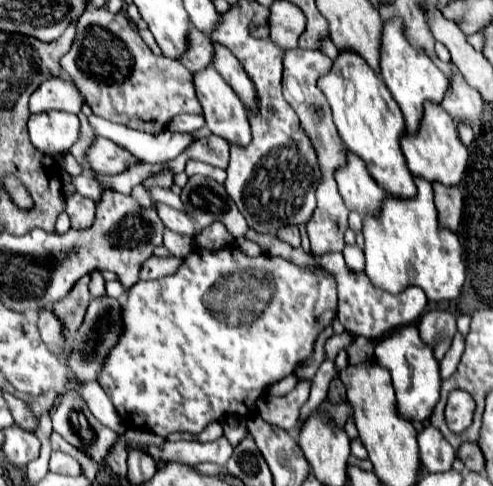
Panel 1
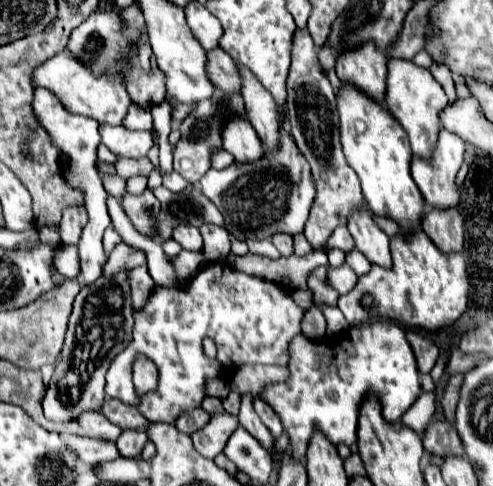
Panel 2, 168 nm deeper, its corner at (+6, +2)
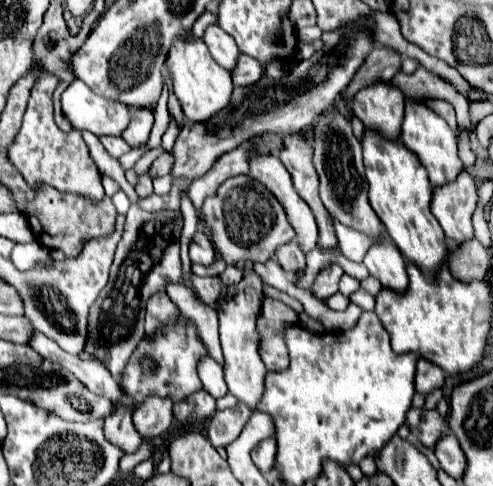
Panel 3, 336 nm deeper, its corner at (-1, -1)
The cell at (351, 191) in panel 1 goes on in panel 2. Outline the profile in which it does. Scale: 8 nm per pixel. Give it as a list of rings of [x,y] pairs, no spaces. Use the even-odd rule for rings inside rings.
[[[369,209],[353,213],[347,227],[355,239],[355,247],[367,257],[371,265],[379,265],[385,269],[391,267],[389,237],[373,223]]]

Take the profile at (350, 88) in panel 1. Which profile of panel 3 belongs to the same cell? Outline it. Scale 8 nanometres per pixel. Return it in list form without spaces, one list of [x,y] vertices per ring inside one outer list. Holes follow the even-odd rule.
[[[368,128],[364,130],[360,144],[364,154],[366,180],[370,184],[370,206],[382,220],[402,256],[408,262],[414,262],[422,272],[434,272],[446,260],[448,244],[440,224],[436,224],[436,218],[430,212],[432,186],[426,176],[426,168],[420,164],[418,156],[410,152],[402,142],[386,140]]]

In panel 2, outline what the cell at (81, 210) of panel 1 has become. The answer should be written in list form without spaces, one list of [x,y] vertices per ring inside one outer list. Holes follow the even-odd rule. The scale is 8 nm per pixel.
[[[69,207],[63,211],[63,219],[59,225],[59,233],[61,233],[61,241],[65,243],[73,243],[77,245],[81,231],[87,223],[87,211],[83,207]]]

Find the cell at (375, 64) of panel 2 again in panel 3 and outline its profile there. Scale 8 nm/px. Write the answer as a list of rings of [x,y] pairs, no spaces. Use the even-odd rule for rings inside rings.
[[[374,82],[358,90],[352,98],[354,114],[366,128],[380,132],[388,140],[398,140],[404,118],[404,94],[392,82]]]

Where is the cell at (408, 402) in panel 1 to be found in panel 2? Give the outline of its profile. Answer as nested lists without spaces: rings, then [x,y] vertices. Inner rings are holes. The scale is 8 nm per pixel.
[[[379,319],[351,325],[339,337],[325,341],[297,335],[289,343],[289,377],[281,383],[263,387],[261,397],[279,415],[291,445],[291,457],[305,461],[313,431],[321,431],[333,445],[351,445],[357,441],[357,417],[367,395],[375,395],[387,423],[397,423],[421,393],[419,371],[405,341],[405,331],[395,321]]]

